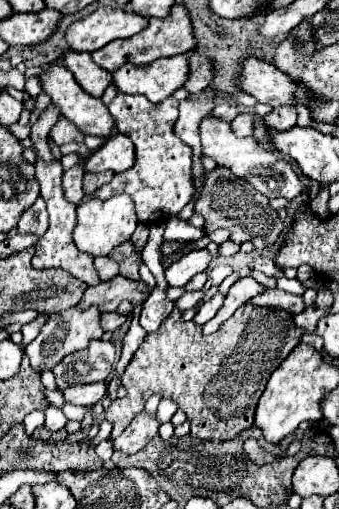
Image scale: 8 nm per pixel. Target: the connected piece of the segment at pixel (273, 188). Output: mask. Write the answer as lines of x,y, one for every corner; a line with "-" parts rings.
204,118
200,122
200,140
204,156
210,156
218,166
226,166
236,178
242,178
244,182
252,184
254,190
264,194
266,198
282,196
286,200
294,200
302,194
308,194
308,186
302,184
292,164
284,156
280,156
276,150
262,148
254,136
238,138
232,132
230,122
222,118

